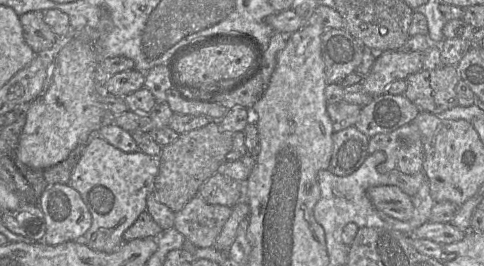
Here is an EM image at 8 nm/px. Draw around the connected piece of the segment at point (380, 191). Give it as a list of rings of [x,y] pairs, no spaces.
[[[373,186],[366,195],[373,206],[386,215],[400,221],[409,221],[413,216],[411,197],[397,186]]]

